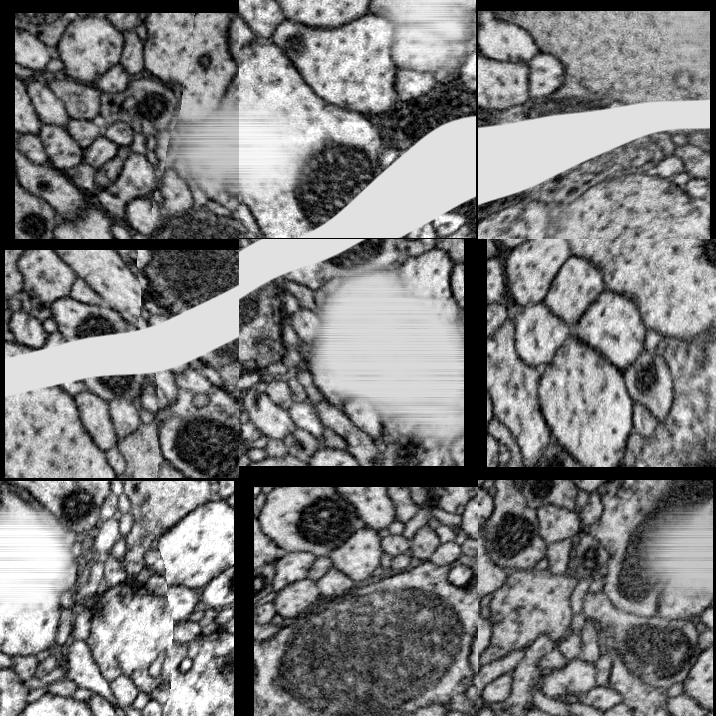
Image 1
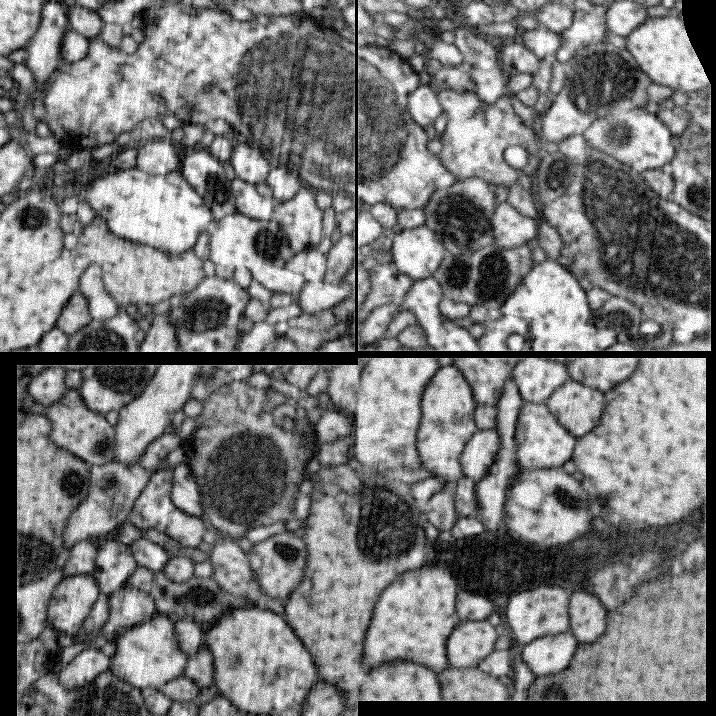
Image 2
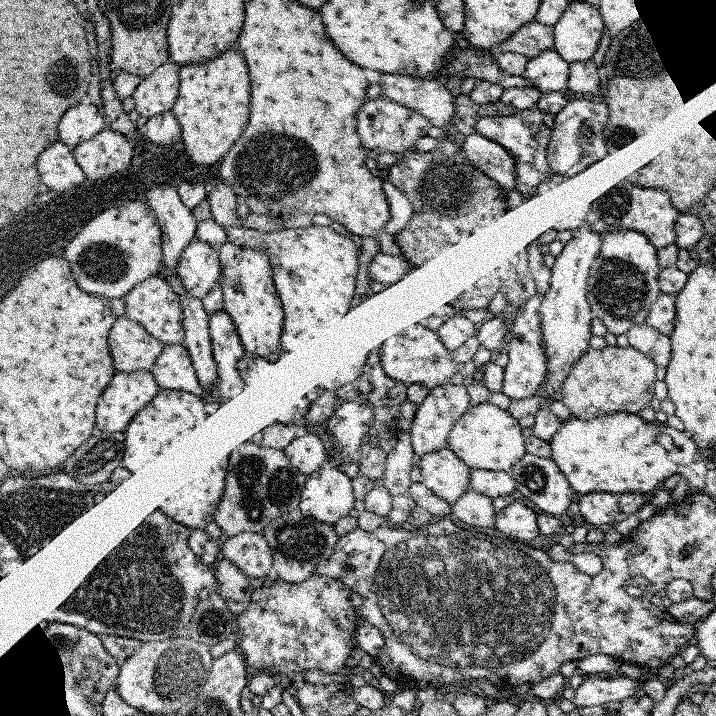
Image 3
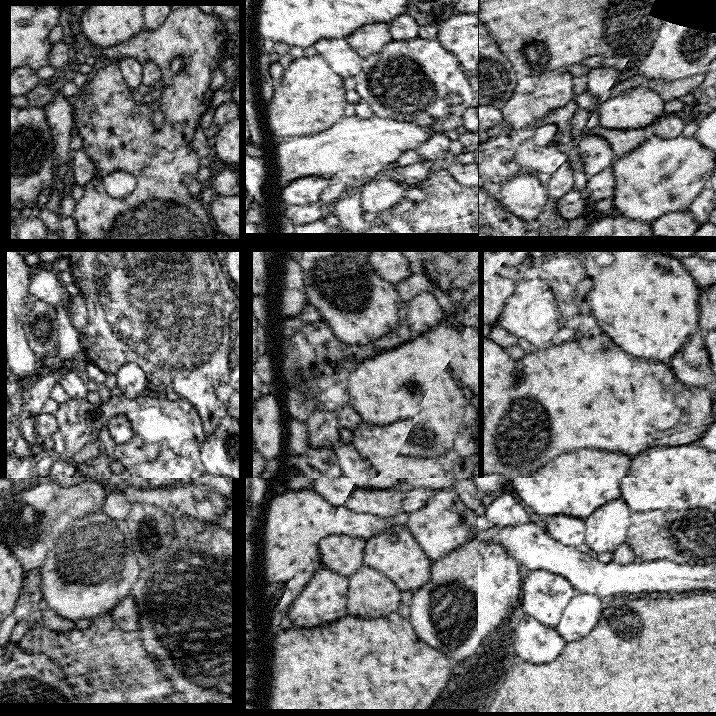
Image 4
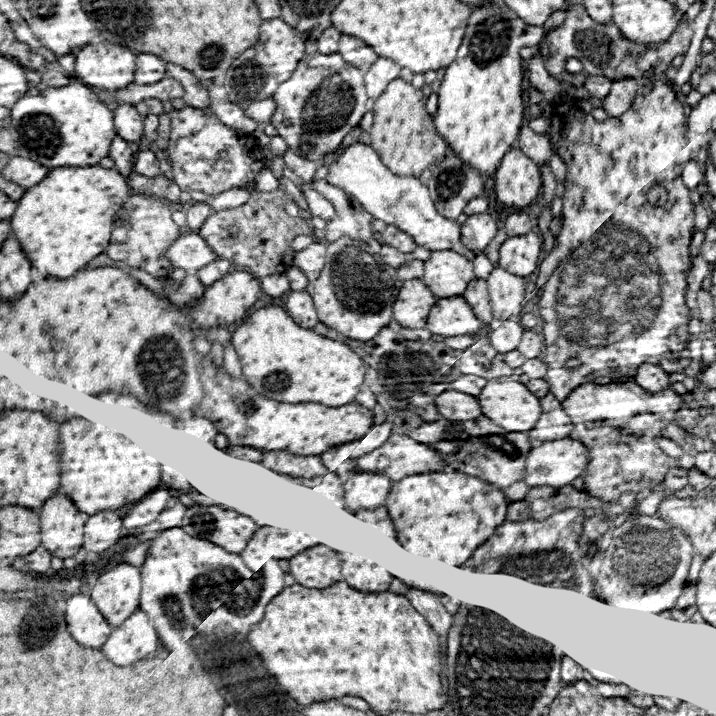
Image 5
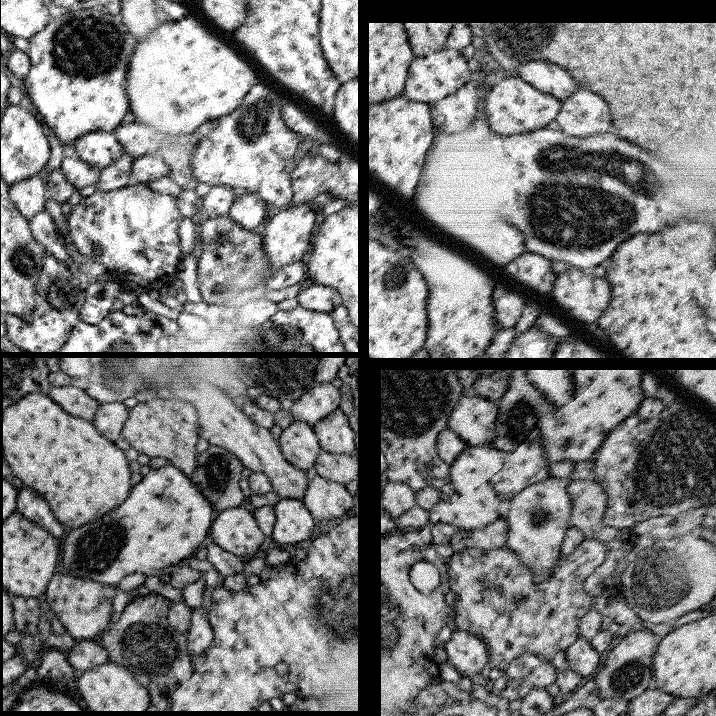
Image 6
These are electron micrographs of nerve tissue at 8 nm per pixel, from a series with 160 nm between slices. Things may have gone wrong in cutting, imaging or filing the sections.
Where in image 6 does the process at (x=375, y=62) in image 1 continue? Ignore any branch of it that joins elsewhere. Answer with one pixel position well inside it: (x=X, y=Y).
(x=382, y=152)

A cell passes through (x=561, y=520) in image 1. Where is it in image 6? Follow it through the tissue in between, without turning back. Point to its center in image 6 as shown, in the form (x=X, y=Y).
(x=535, y=528)

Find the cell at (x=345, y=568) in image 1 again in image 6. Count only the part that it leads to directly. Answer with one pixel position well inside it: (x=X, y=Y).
(x=334, y=434)

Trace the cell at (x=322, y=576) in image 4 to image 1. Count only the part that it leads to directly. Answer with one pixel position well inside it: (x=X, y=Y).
(x=614, y=326)

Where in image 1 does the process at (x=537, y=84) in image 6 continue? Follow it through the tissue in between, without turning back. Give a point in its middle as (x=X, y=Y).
(x=499, y=41)

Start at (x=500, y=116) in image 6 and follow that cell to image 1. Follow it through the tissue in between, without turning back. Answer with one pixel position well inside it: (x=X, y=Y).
(x=489, y=85)

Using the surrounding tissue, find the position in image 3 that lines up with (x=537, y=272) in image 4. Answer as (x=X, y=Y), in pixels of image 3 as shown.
(x=441, y=132)

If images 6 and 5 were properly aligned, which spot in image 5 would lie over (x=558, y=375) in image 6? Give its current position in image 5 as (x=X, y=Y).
(x=436, y=462)

